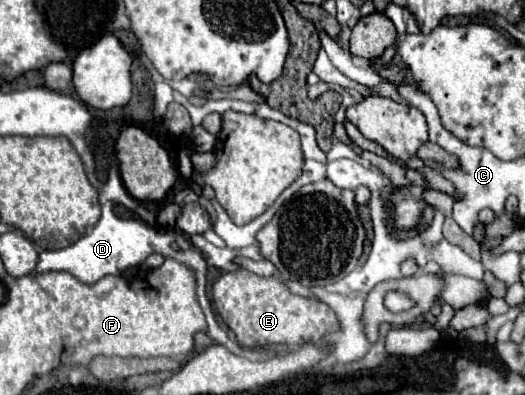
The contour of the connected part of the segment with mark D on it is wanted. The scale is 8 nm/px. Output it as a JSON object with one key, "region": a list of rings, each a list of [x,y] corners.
{"region":[[[119,219],[119,221],[99,221],[85,237],[77,243],[57,249],[41,251],[37,271],[67,271],[79,281],[93,283],[105,275],[119,275],[129,267],[135,267],[147,259],[151,253],[163,253],[165,257],[173,253],[171,249],[173,233],[163,227],[151,227],[137,219]]]}

